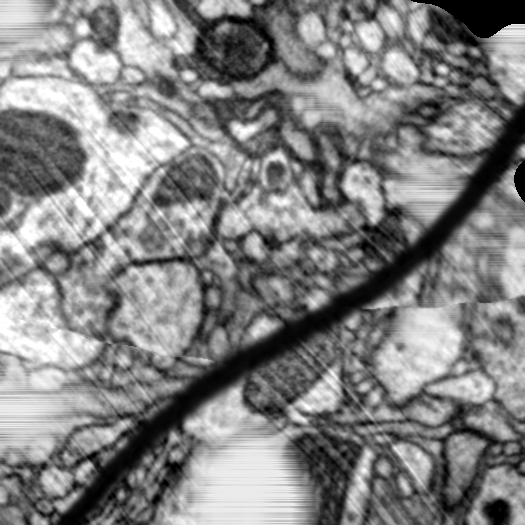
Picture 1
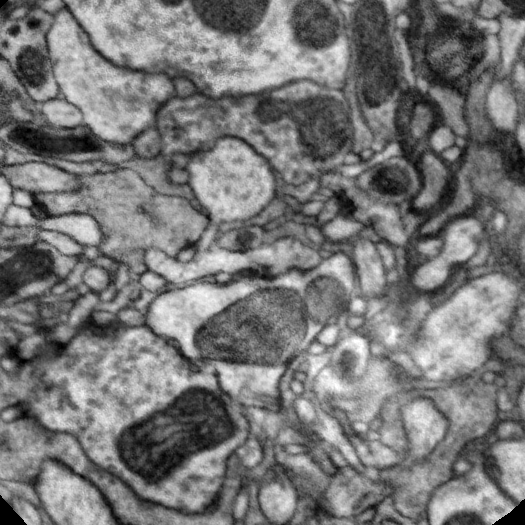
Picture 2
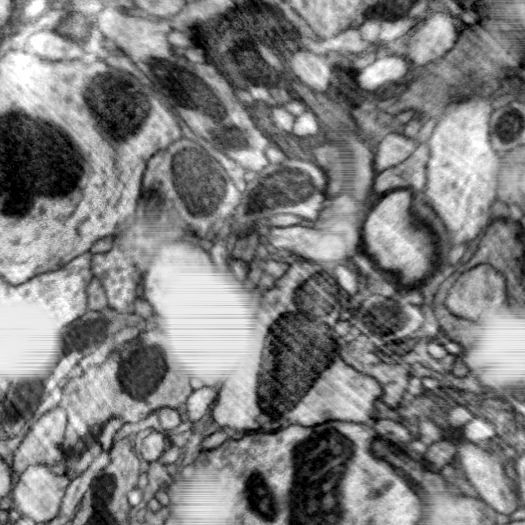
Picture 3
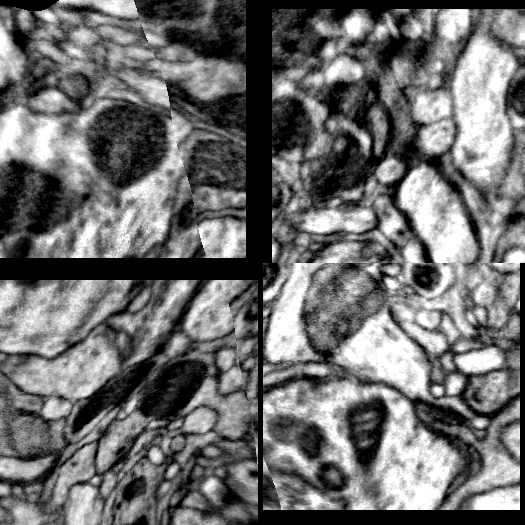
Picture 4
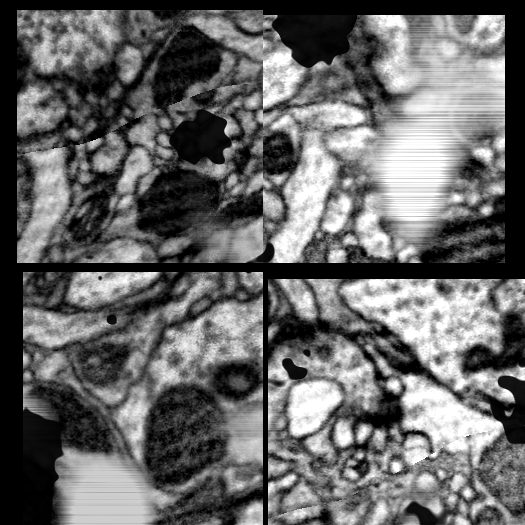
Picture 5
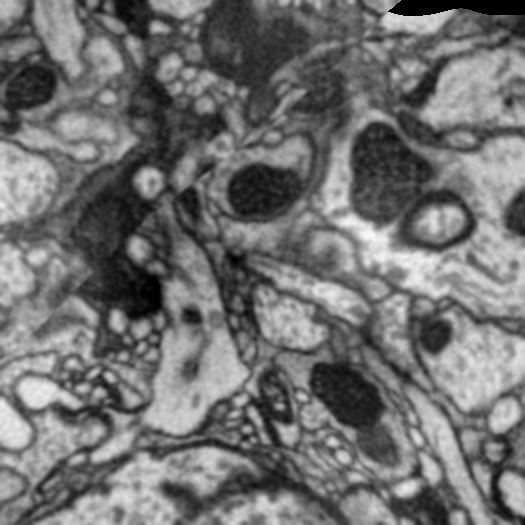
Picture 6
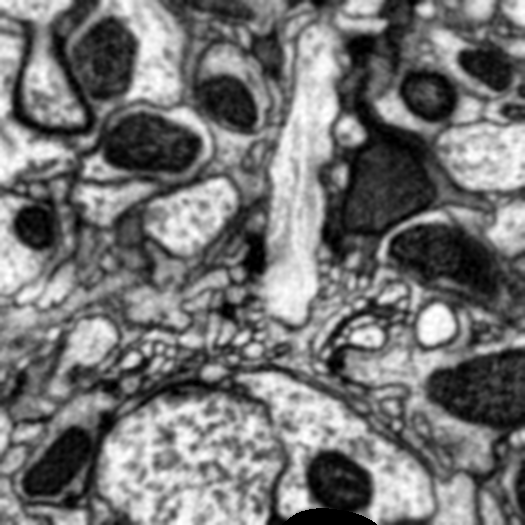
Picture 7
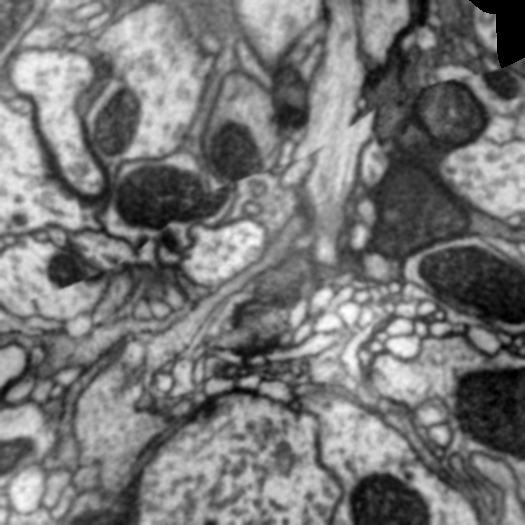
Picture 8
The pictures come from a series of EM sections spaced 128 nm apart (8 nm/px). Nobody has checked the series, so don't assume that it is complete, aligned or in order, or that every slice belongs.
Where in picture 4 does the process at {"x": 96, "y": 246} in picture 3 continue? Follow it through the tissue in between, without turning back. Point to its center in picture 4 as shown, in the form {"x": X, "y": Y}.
{"x": 140, "y": 301}

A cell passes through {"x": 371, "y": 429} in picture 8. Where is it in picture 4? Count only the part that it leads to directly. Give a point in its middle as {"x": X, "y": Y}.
{"x": 393, "y": 477}

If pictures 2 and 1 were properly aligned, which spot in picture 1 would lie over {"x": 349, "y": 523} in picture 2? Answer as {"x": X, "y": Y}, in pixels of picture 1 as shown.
{"x": 503, "y": 452}

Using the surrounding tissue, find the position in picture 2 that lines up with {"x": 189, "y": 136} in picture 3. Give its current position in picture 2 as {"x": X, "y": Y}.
{"x": 342, "y": 97}

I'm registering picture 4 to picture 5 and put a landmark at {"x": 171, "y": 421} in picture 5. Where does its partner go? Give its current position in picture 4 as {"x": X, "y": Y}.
{"x": 146, "y": 154}

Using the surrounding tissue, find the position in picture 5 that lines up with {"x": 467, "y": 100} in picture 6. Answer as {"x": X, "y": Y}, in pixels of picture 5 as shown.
{"x": 257, "y": 505}

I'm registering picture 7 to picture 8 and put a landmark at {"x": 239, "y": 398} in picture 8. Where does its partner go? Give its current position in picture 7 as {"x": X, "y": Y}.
{"x": 199, "y": 376}

